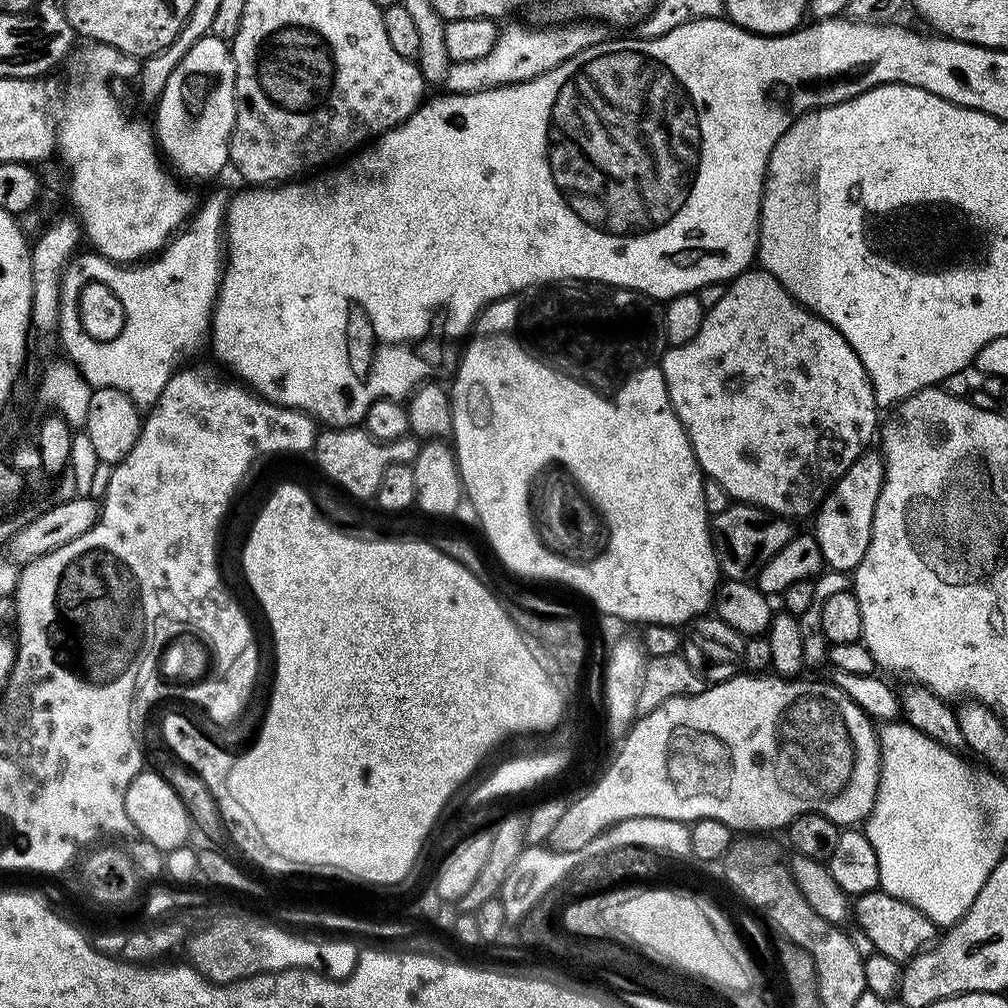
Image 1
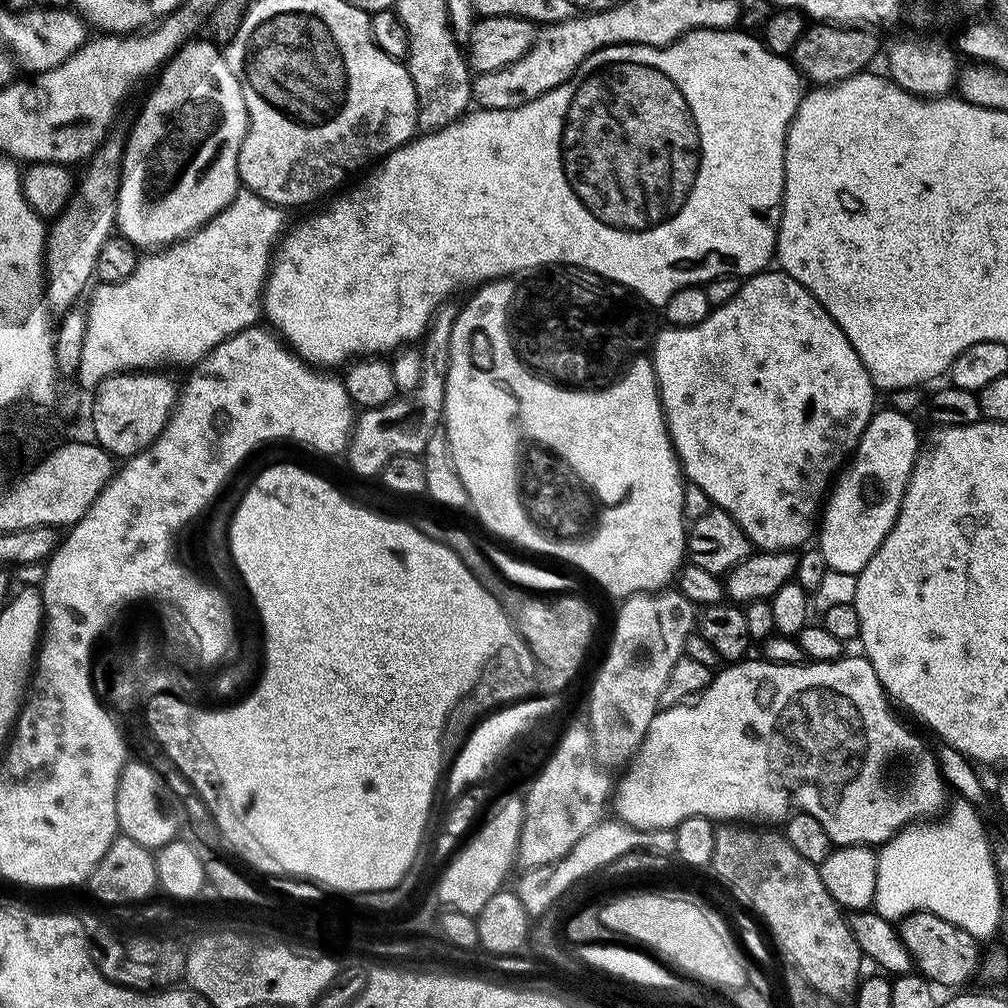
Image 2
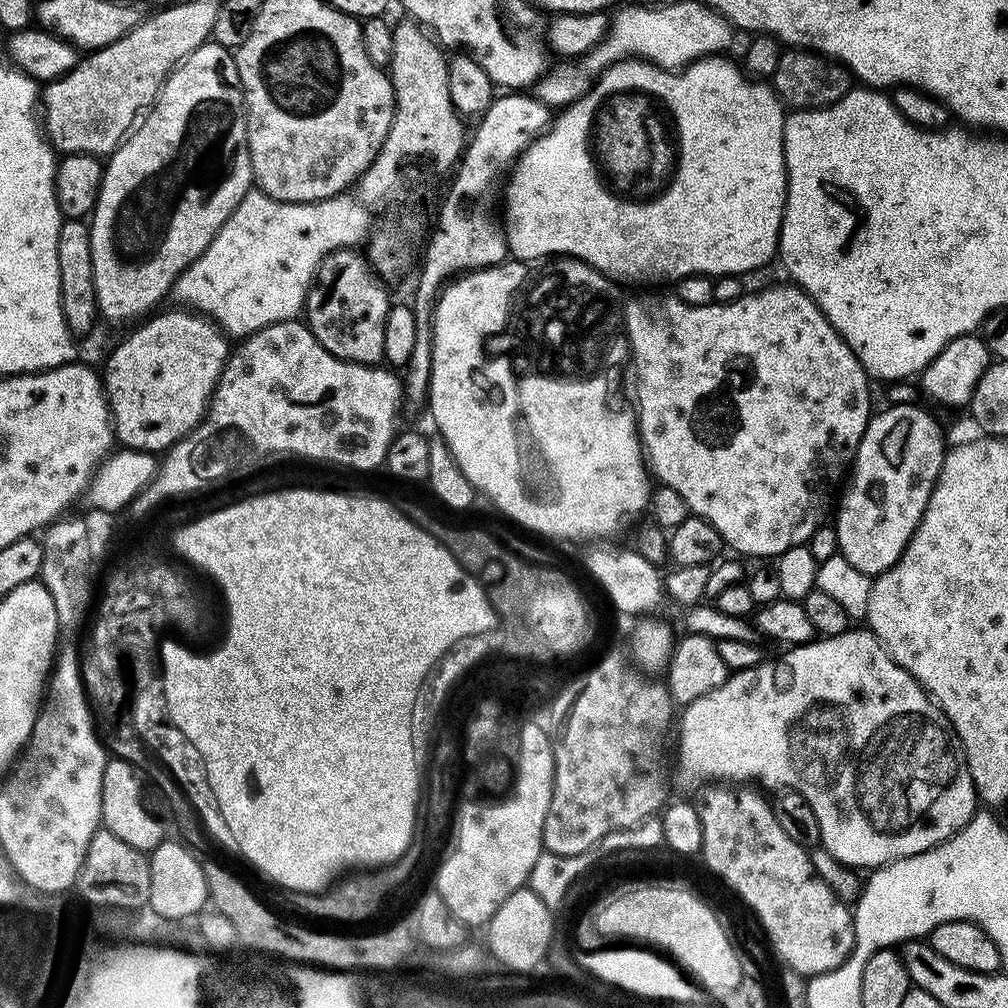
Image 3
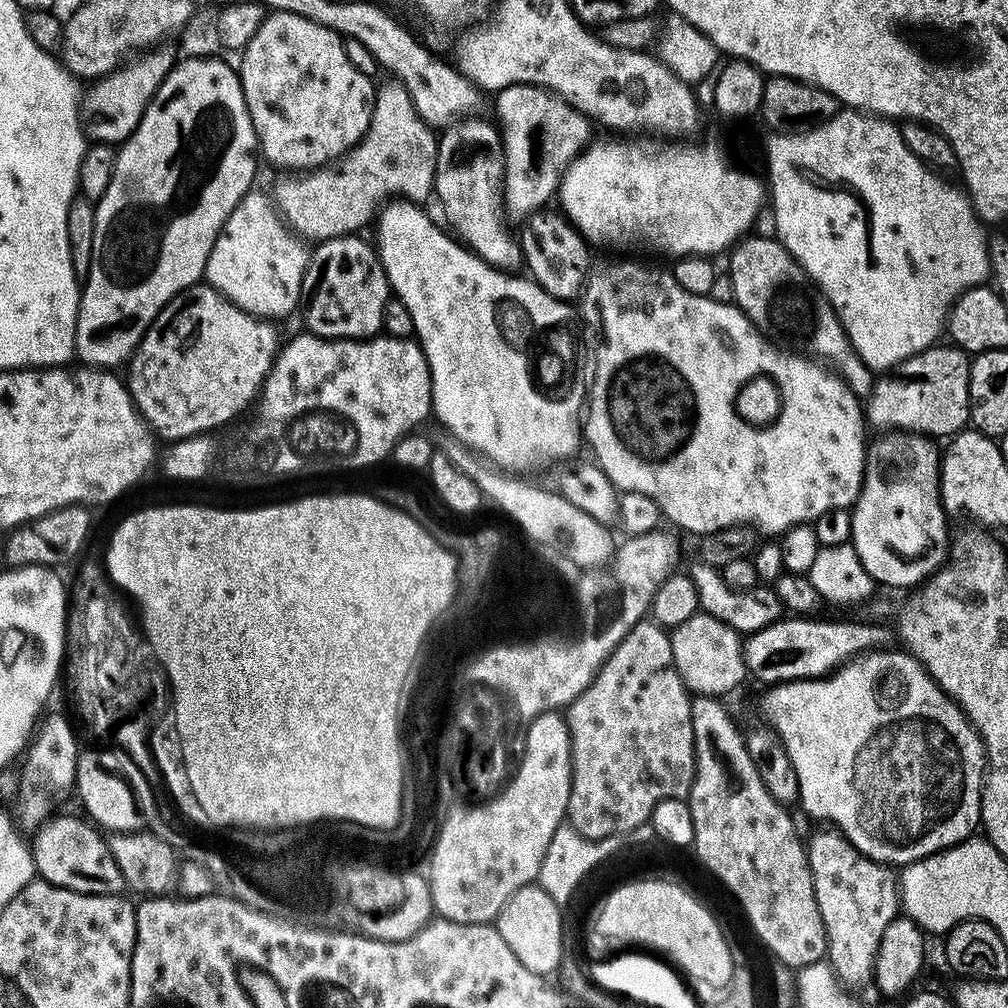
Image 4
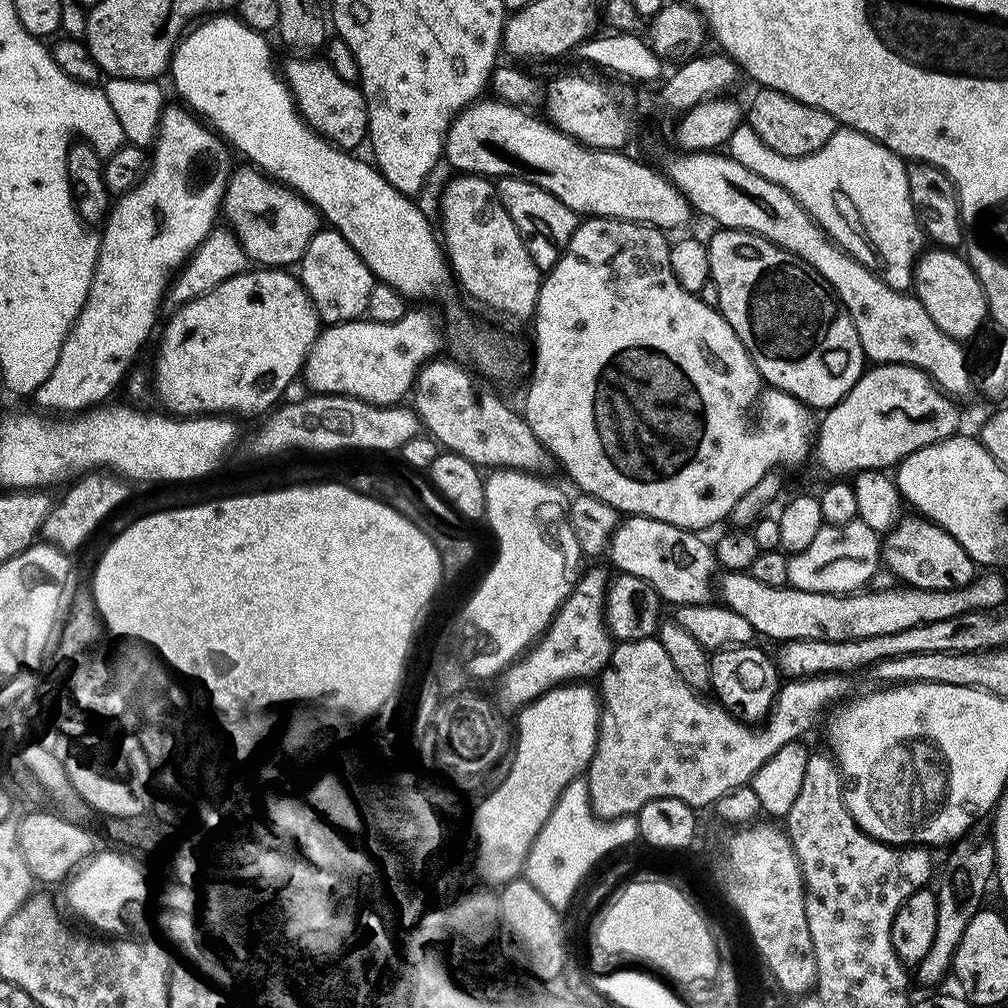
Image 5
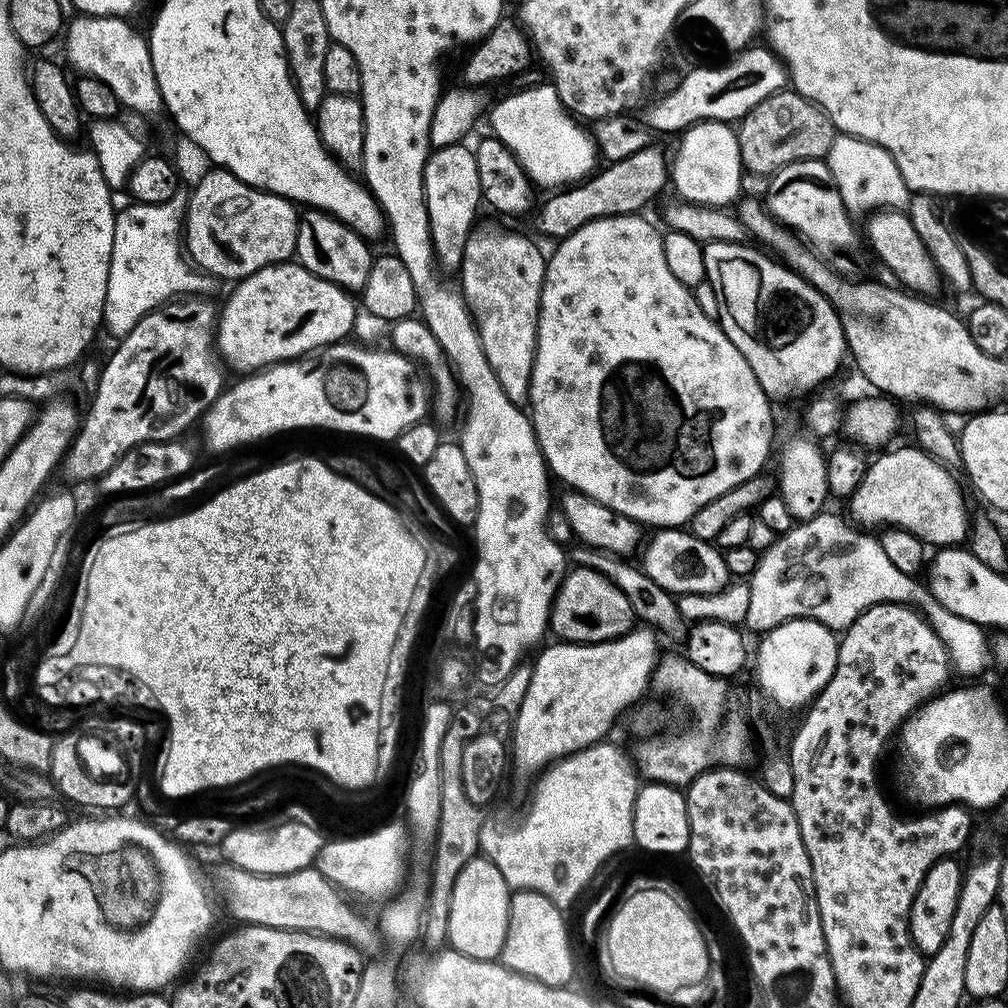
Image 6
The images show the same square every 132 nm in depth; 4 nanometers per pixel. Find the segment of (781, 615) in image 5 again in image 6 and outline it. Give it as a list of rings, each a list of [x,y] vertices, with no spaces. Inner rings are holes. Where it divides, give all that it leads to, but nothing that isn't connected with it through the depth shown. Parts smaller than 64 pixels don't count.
[[[683,527],[662,528],[651,534],[653,536],[649,540],[647,537],[642,548],[642,553],[644,552],[642,567],[646,574],[650,574],[650,578],[654,578],[654,582],[658,582],[658,586],[662,586],[662,590],[671,592],[673,596],[677,597],[686,594],[714,594],[728,587],[730,573],[724,561],[724,552],[715,543],[698,538]]]

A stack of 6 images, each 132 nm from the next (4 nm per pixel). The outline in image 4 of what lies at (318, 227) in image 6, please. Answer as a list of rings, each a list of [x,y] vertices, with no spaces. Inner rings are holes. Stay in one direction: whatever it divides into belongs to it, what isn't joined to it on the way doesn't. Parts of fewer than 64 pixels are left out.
[[[353,234],[350,236],[335,236],[329,240],[319,241],[311,249],[308,265],[304,271],[304,277],[302,278],[302,290],[300,291],[300,304],[302,305],[302,312],[304,308],[304,324],[309,333],[313,336],[322,336],[326,340],[367,340],[373,336],[381,335],[384,327],[384,311],[388,305],[390,299],[390,289],[388,287],[388,279],[384,273],[384,267],[380,261],[379,255],[371,243],[368,244],[363,240],[363,235]]]

